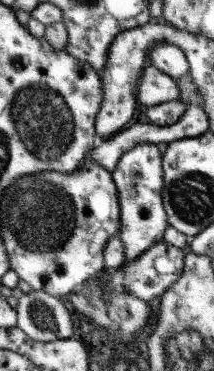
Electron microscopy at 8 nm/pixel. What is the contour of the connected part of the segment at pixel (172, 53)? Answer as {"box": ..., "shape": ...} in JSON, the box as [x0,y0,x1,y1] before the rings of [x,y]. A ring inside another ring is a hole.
{"box":[149,43,190,79],"shape":[[[158,43],[149,51],[150,64],[175,79],[190,72],[190,62],[185,51],[175,43]]]}

